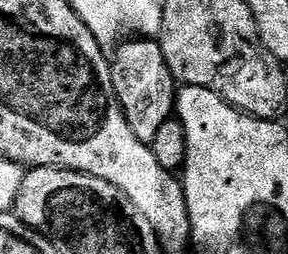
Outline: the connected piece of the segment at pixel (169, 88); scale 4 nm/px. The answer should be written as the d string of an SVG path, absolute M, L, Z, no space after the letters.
M138 36L130 41L134 42L123 41L113 51L110 64L112 88L132 132L136 132L140 141L149 144L160 129L160 124L164 124L175 113L176 79L157 41L146 36Z

